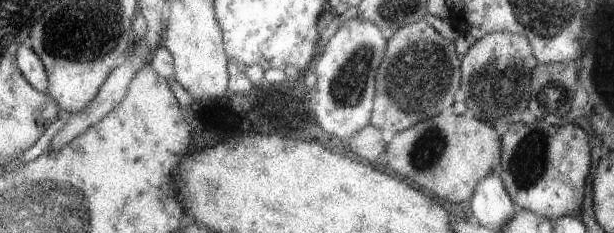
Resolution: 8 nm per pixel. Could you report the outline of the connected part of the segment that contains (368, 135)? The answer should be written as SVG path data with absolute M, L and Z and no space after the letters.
M442 111L436 117L417 121L393 135L367 123L341 143L348 143L350 151L364 161L374 161L382 153L382 165L400 179L412 179L414 185L444 201L465 204L473 194L476 182L494 166L498 167L499 138L489 123Z

